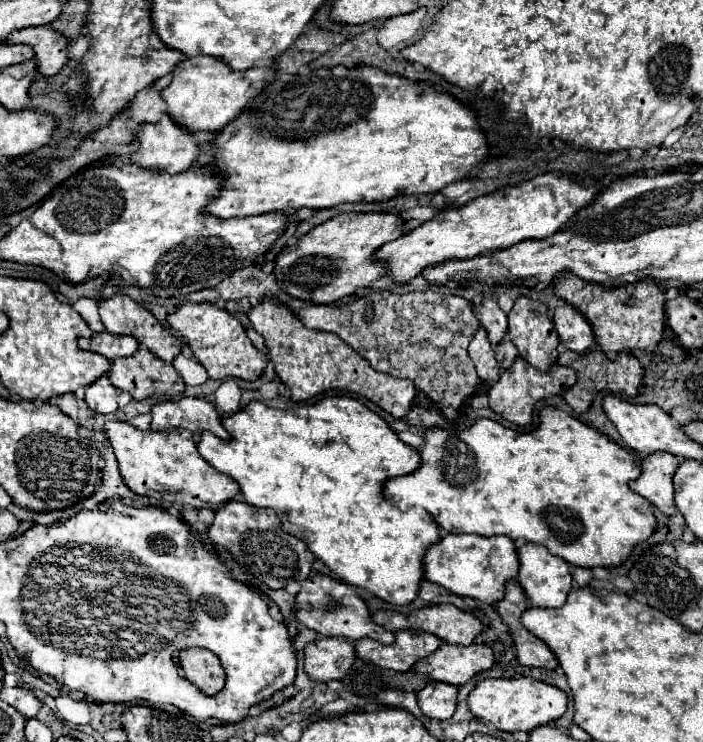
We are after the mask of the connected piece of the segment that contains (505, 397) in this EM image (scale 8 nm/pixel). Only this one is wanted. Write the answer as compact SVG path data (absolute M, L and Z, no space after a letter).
M520 355L516 357L518 373L514 377L514 367L504 371L500 379L490 387L488 391L488 401L490 401L490 409L498 415L502 415L506 421L516 423L516 425L528 425L532 421L532 409L536 405L536 401L550 397L550 395L558 395L560 391L572 387L576 383L576 373L570 367L562 367L562 365L552 365L548 371L536 371L536 367L532 367L530 363L524 363L524 359L520 359Z

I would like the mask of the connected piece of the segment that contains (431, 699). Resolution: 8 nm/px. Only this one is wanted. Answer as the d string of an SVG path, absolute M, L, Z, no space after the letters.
M430 681L420 693L418 693L418 705L422 713L430 719L446 721L454 715L456 709L456 693L458 689L448 683Z

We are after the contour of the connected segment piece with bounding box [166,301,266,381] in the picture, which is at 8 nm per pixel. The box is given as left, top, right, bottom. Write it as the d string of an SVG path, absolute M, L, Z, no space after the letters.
M182 301L178 309L166 317L166 321L176 333L180 333L180 337L186 339L196 361L200 361L206 367L210 379L224 381L238 377L254 381L262 375L266 367L266 355L252 345L252 341L246 335L246 329L226 309L220 309L214 303Z

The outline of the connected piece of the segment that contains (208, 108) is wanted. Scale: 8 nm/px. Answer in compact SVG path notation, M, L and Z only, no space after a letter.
M190 57L176 65L172 71L172 83L162 91L162 99L168 103L168 113L174 121L190 131L220 131L228 121L240 115L242 107L268 87L268 81L276 77L276 67L252 67L248 71L232 71L226 63L212 57Z

